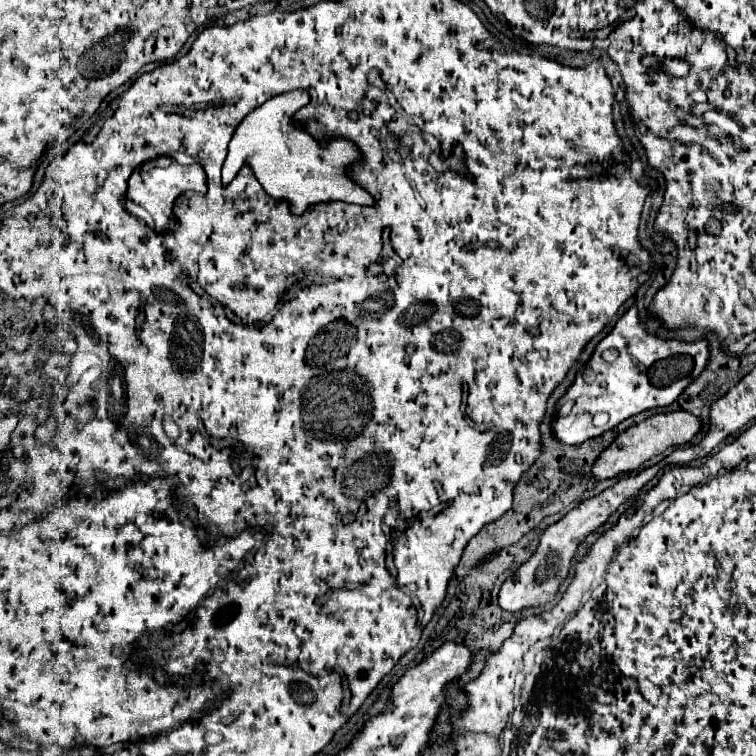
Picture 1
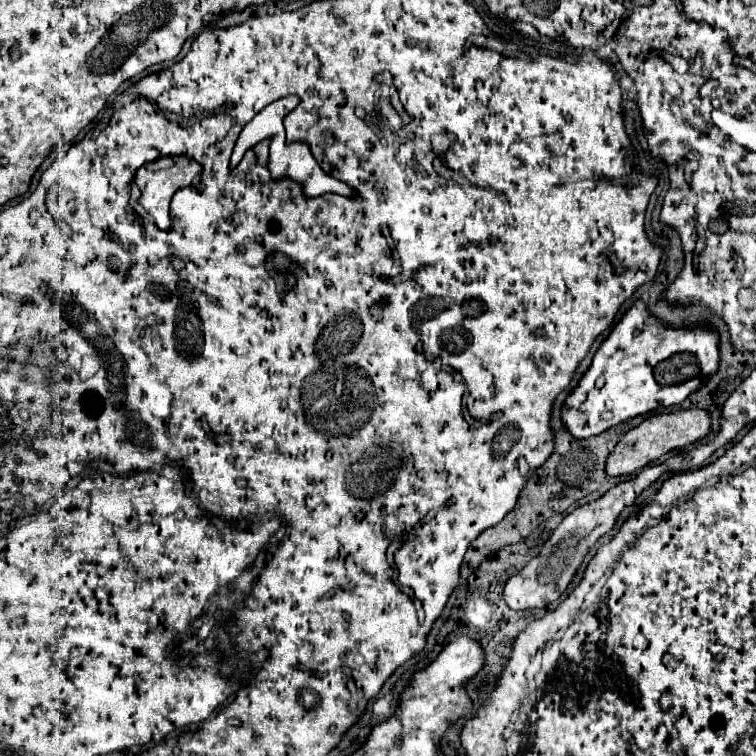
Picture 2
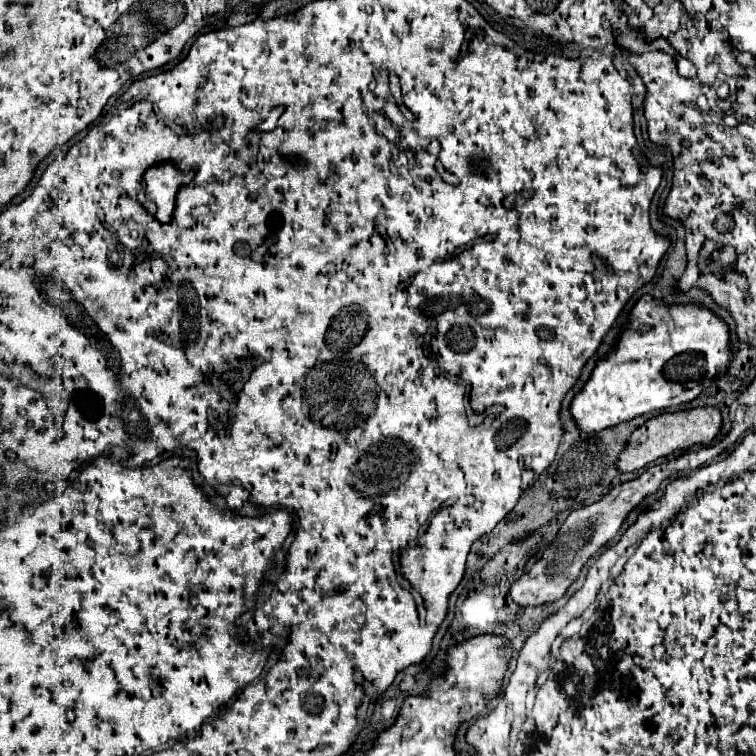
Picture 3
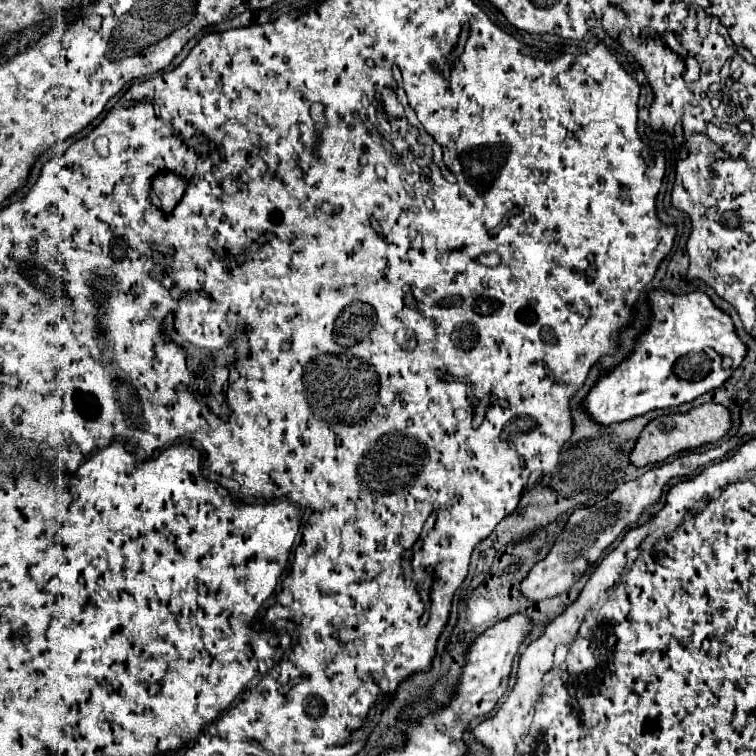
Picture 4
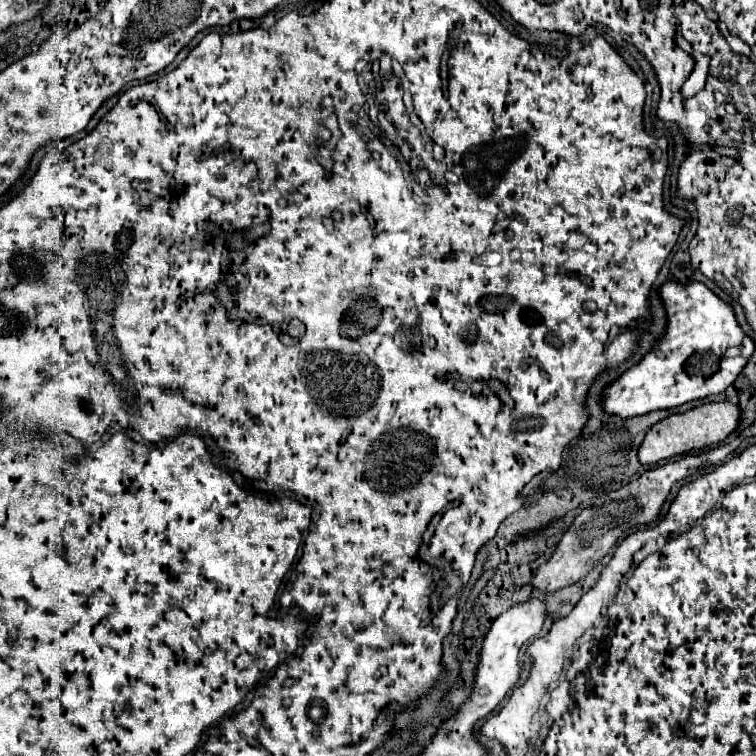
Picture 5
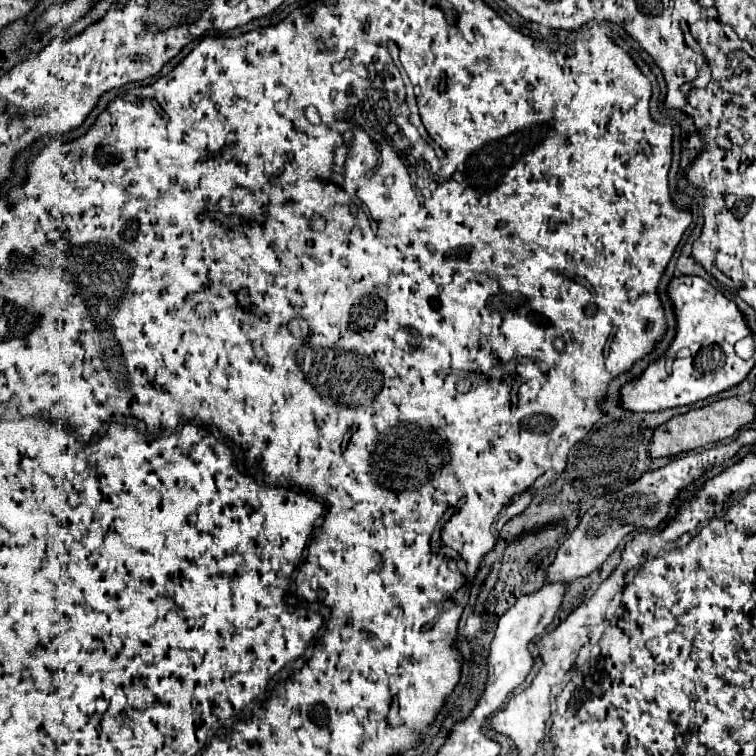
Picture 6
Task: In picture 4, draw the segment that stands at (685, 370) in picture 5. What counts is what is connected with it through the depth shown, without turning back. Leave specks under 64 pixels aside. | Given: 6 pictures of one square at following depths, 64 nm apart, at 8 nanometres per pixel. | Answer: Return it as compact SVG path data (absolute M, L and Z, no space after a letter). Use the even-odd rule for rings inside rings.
M658 288L648 294L648 300L654 312L654 320L648 332L640 336L634 354L612 372L602 376L584 400L586 412L592 416L592 420L600 424L624 422L650 410L672 408L684 402L692 402L710 390L722 388L746 356L746 344L738 338L732 318L724 310L720 310L706 292L694 290L688 294L672 294L670 290ZM724 356L730 358L730 364L724 362Z

